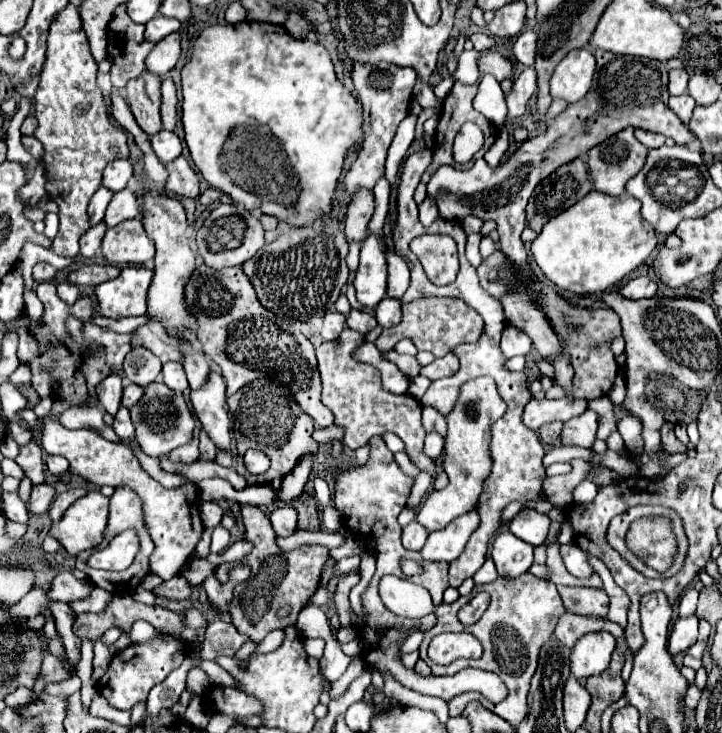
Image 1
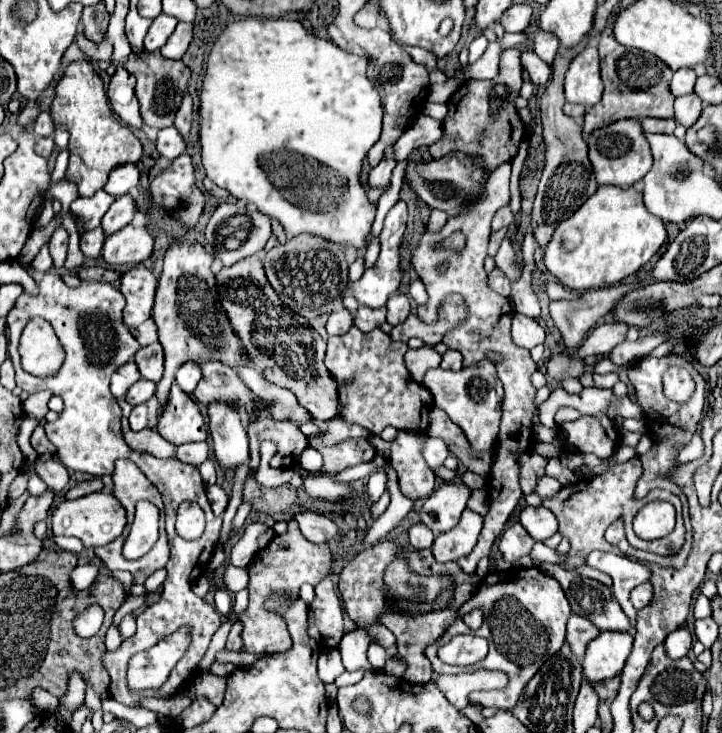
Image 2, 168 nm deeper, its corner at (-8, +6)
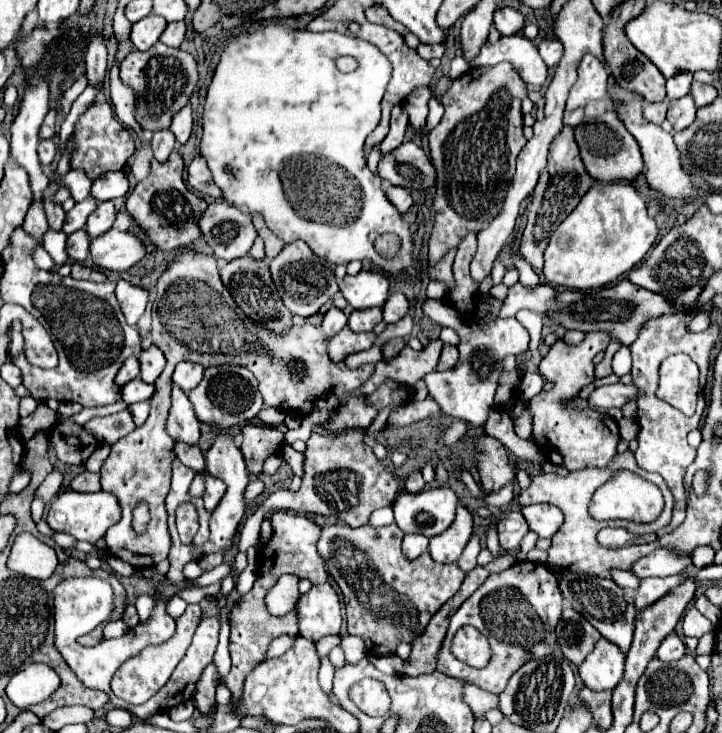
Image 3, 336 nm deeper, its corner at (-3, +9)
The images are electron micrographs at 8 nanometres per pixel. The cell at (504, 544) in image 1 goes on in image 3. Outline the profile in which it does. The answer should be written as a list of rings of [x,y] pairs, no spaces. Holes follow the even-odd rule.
[[[511,510],[505,518],[499,520],[497,528],[499,528],[499,542],[507,552],[515,552],[519,548],[519,542],[529,530],[521,510]]]

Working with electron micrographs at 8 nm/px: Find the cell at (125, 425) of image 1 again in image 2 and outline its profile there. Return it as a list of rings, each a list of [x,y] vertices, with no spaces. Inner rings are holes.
[[[136,405],[128,419],[130,419],[132,431],[140,431],[140,429],[148,427],[148,407],[146,405]]]

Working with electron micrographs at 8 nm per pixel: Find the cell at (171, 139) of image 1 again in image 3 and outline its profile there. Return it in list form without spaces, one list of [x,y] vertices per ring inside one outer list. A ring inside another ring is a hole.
[[[159,130],[153,134],[153,142],[151,142],[151,150],[153,150],[153,156],[159,160],[159,162],[165,162],[169,158],[169,154],[175,150],[175,136],[171,130]]]

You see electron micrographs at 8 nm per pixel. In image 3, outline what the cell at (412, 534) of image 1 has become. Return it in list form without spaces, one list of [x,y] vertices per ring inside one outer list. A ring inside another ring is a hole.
[[[405,536],[403,538],[403,554],[409,558],[409,560],[415,560],[419,558],[423,552],[427,552],[427,546],[429,546],[429,540],[425,536]]]

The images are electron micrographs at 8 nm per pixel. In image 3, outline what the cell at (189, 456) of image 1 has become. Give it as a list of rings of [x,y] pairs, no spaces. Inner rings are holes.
[[[177,442],[175,444],[175,454],[185,466],[193,468],[195,472],[203,472],[205,470],[205,462],[203,462],[203,454],[201,454],[199,446],[189,446],[189,444],[179,444]]]

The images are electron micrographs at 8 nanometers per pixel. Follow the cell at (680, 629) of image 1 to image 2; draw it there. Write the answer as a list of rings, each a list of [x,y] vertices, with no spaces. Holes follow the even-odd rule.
[[[680,627],[680,629],[672,631],[672,633],[664,639],[664,649],[666,649],[668,657],[672,657],[672,659],[674,659],[674,657],[680,659],[680,657],[688,655],[690,647],[692,647],[692,633],[690,633],[686,627]]]

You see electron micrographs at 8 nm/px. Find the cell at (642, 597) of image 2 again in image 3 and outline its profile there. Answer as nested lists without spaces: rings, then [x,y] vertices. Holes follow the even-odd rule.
[[[677,574],[677,576],[667,576],[667,578],[643,578],[641,586],[635,594],[635,606],[639,610],[645,610],[647,606],[655,604],[663,596],[667,596],[673,588],[677,588],[687,576]]]

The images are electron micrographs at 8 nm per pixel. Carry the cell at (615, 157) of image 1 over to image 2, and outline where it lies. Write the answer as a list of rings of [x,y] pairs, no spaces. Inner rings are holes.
[[[622,119],[608,127],[596,129],[588,137],[588,147],[590,147],[590,161],[596,171],[598,185],[616,185],[628,189],[636,181],[640,181],[646,175],[646,171],[652,167],[650,145],[646,141],[646,135],[638,119]]]

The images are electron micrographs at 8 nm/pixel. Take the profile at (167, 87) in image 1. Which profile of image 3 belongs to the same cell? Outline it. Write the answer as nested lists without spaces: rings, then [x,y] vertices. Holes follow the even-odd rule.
[[[185,106],[183,110],[179,110],[175,116],[173,116],[173,122],[171,122],[171,132],[175,134],[177,142],[179,144],[185,144],[191,136],[191,128],[193,128],[193,116],[191,116],[191,106]]]

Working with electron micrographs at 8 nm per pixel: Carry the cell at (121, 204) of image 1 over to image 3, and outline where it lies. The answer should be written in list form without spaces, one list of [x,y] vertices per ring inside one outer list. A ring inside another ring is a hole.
[[[101,202],[101,204],[97,204],[95,212],[87,218],[85,232],[87,232],[89,238],[93,240],[93,238],[105,234],[105,232],[113,226],[113,220],[115,220],[115,208],[113,208],[113,202]]]

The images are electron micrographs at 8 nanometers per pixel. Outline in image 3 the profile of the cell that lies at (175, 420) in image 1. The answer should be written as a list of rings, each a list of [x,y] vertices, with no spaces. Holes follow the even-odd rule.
[[[173,386],[171,398],[173,398],[173,406],[171,406],[169,420],[167,420],[169,436],[179,442],[185,442],[185,444],[197,444],[199,436],[201,436],[201,432],[199,432],[201,422],[195,418],[191,400],[177,386]]]

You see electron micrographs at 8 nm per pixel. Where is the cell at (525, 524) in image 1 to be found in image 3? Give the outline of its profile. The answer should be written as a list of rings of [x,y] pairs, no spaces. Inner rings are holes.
[[[533,504],[533,506],[523,506],[521,512],[527,518],[529,528],[537,532],[539,538],[553,538],[553,534],[563,524],[563,512],[557,506]]]

